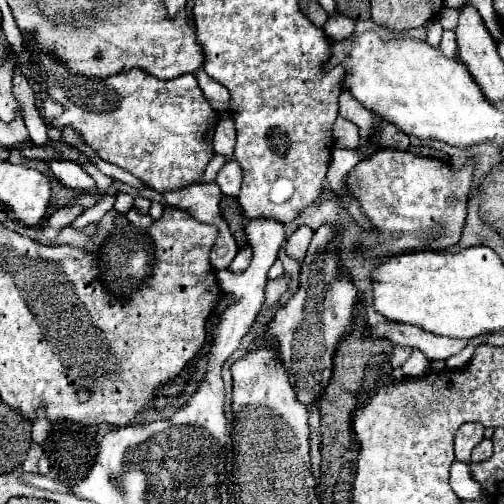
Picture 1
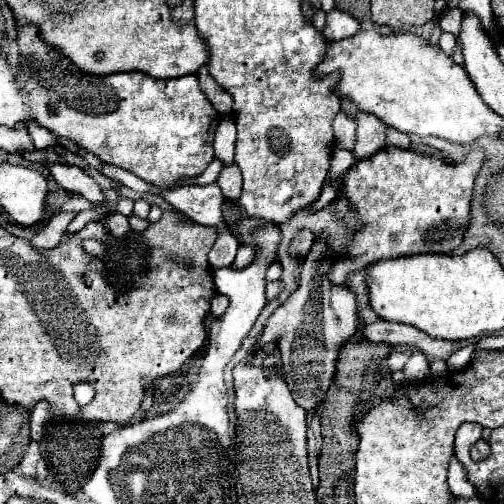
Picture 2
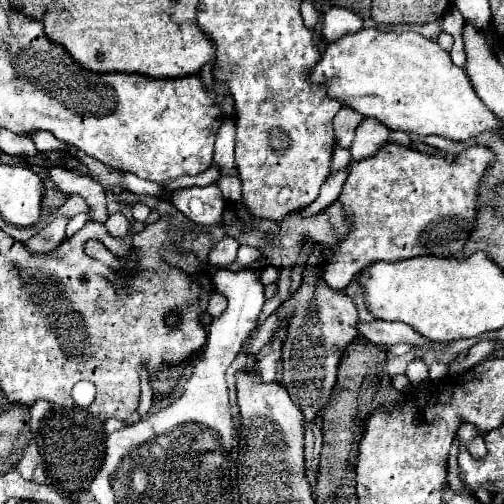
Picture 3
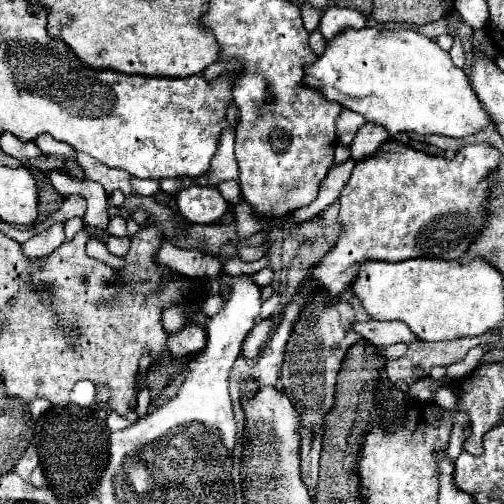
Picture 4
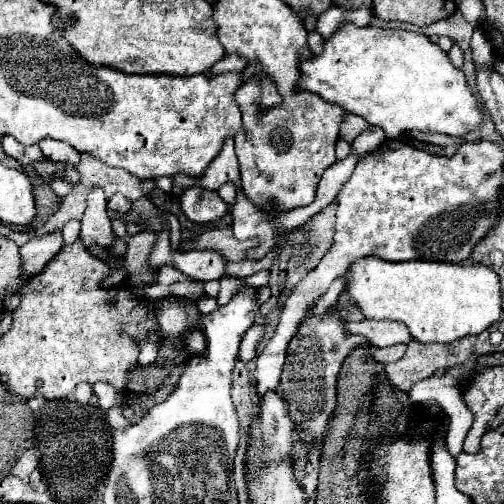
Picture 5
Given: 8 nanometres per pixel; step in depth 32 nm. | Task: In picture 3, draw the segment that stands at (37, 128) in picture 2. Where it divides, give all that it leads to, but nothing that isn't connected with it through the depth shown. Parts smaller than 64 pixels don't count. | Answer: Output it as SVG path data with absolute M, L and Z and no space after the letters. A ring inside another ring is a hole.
M34 130L32 132L32 140L34 140L38 152L52 152L52 150L68 152L68 146L64 142L60 142L54 134L46 132L46 130Z

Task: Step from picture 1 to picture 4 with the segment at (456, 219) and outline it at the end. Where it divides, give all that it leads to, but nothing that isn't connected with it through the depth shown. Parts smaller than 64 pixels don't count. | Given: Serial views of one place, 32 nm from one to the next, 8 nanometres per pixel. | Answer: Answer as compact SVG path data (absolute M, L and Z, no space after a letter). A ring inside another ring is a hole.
M388 140L376 154L358 160L338 198L344 232L288 302L276 332L268 340L262 356L256 360L258 384L278 384L276 380L284 362L284 346L302 308L300 292L304 286L324 288L330 296L336 296L350 286L358 268L366 260L400 262L410 258L460 258L484 224L484 198L490 186L488 178L498 166L498 158L500 152L488 144L470 144L452 160L446 160L440 156L428 156L420 150L398 144L396 140Z

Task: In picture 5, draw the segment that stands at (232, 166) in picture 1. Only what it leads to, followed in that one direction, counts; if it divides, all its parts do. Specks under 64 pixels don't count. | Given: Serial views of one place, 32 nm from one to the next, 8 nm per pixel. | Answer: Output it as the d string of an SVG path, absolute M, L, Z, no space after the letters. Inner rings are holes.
M226 182L218 188L218 194L220 198L226 202L228 205L233 205L236 202L236 186L232 182Z

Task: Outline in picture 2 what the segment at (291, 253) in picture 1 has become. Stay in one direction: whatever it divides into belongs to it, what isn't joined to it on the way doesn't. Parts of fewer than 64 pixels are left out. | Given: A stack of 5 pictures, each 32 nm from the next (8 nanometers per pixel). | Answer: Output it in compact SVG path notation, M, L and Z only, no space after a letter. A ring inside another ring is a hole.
M304 228L304 230L300 230L300 232L292 238L292 242L290 242L290 246L288 246L288 252L290 252L294 258L304 258L306 252L310 250L310 246L312 246L312 240L314 240L314 234L312 234L308 228Z

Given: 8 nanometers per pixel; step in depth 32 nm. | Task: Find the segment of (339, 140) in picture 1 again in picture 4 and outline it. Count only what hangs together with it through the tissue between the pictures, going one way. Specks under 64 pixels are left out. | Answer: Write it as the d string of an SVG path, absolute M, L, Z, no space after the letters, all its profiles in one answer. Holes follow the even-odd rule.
M344 108L340 112L340 116L336 118L336 138L338 138L338 142L344 144L344 146L350 146L354 136L356 136L356 130L362 124L364 124L364 116L362 114Z

